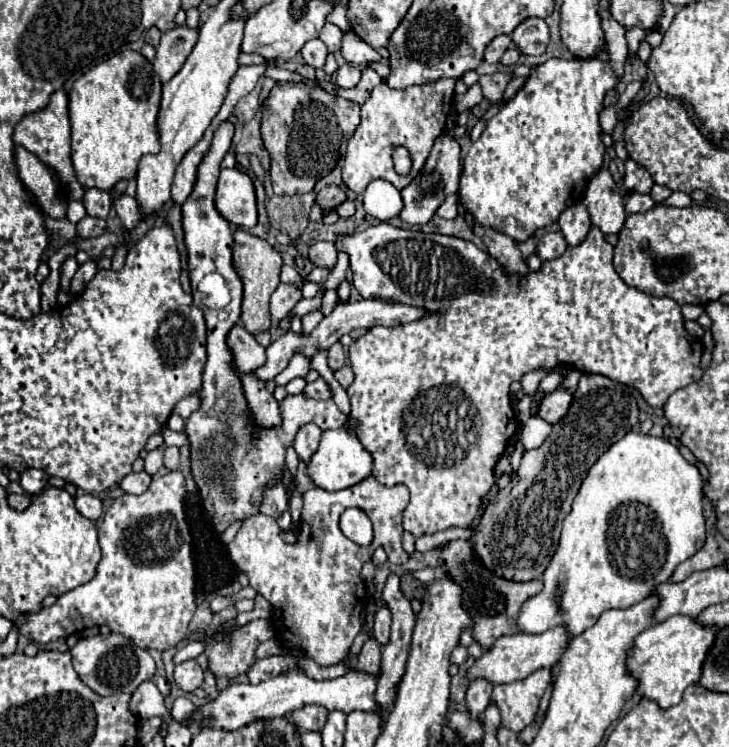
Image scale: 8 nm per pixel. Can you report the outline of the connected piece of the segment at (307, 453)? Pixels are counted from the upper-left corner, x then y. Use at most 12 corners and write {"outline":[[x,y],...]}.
{"outline":[[304,424],[294,438],[294,448],[304,462],[316,452],[320,430]]}

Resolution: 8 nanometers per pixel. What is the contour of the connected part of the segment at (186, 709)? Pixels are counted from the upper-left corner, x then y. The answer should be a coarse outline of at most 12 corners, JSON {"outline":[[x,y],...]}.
{"outline":[[186,696],[176,698],[174,720],[188,722],[198,712],[198,706]]}

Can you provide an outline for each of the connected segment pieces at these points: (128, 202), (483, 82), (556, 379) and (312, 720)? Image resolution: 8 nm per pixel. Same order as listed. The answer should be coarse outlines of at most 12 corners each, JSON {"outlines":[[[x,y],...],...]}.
{"outlines":[[[132,196],[114,200],[126,230],[138,226],[140,210]],[[510,74],[480,76],[484,98],[500,104]],[[550,372],[540,382],[540,394],[554,392],[562,382],[558,372]],[[308,704],[290,714],[304,730],[322,730],[328,710]]]}

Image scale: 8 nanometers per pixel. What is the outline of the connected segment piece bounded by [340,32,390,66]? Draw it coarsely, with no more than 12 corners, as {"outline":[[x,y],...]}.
{"outline":[[354,32],[344,34],[342,56],[350,64],[384,62],[372,46]]}

